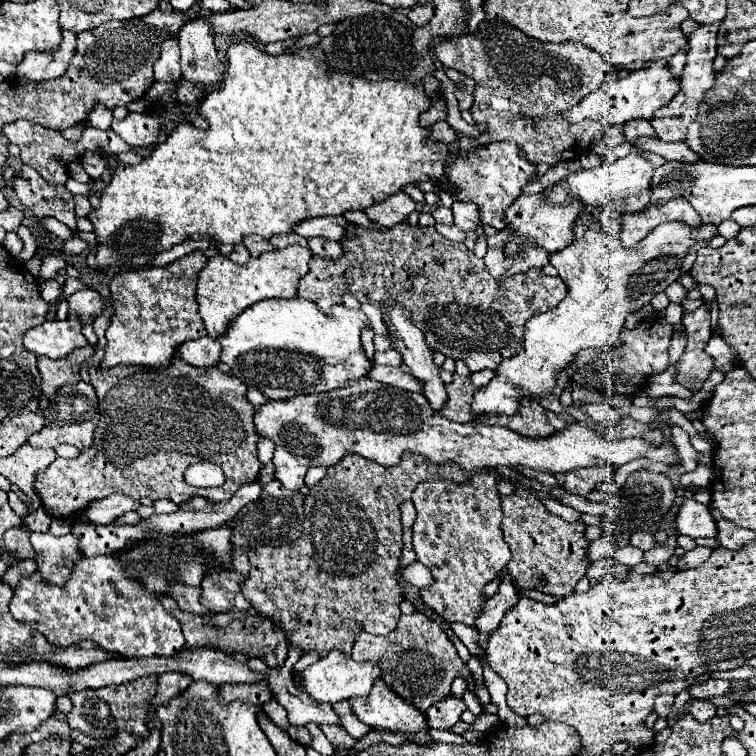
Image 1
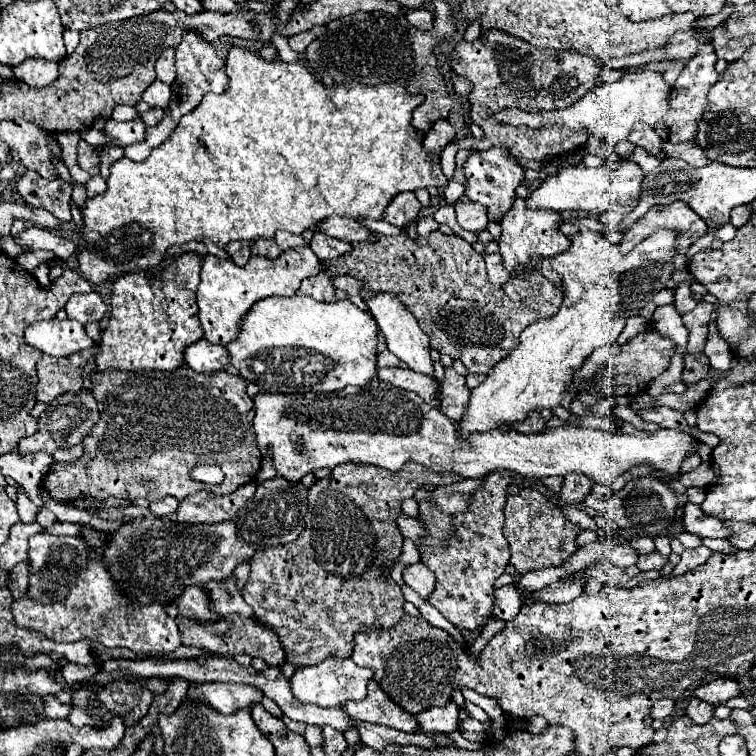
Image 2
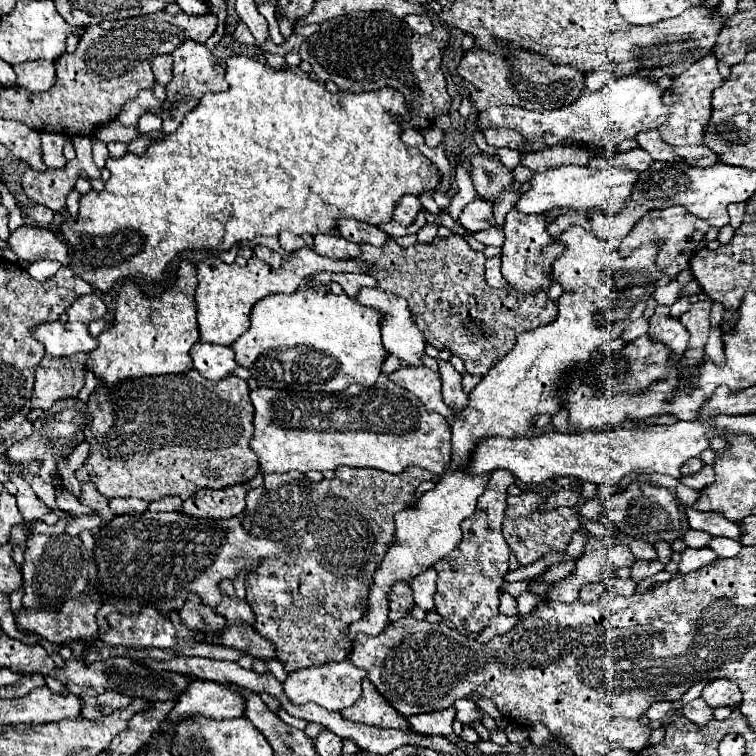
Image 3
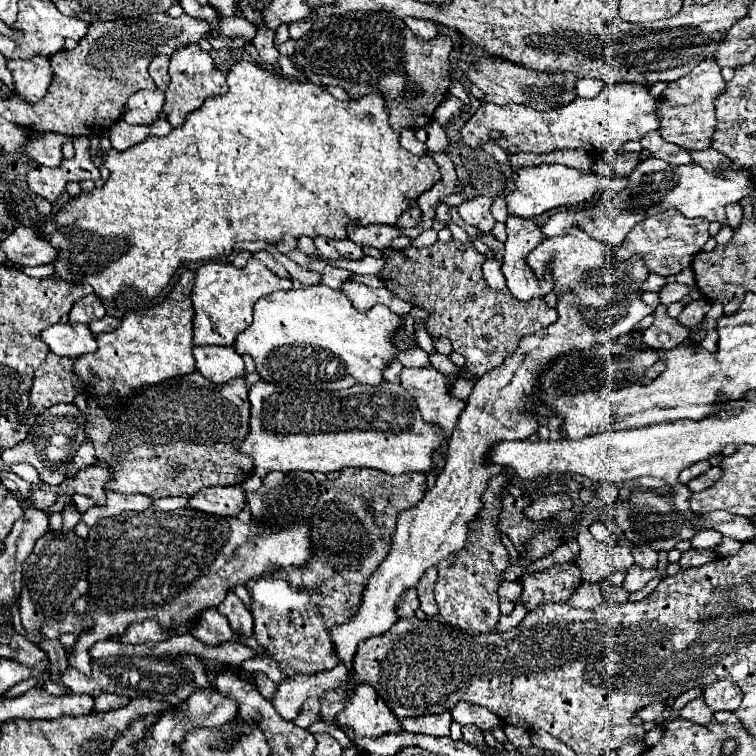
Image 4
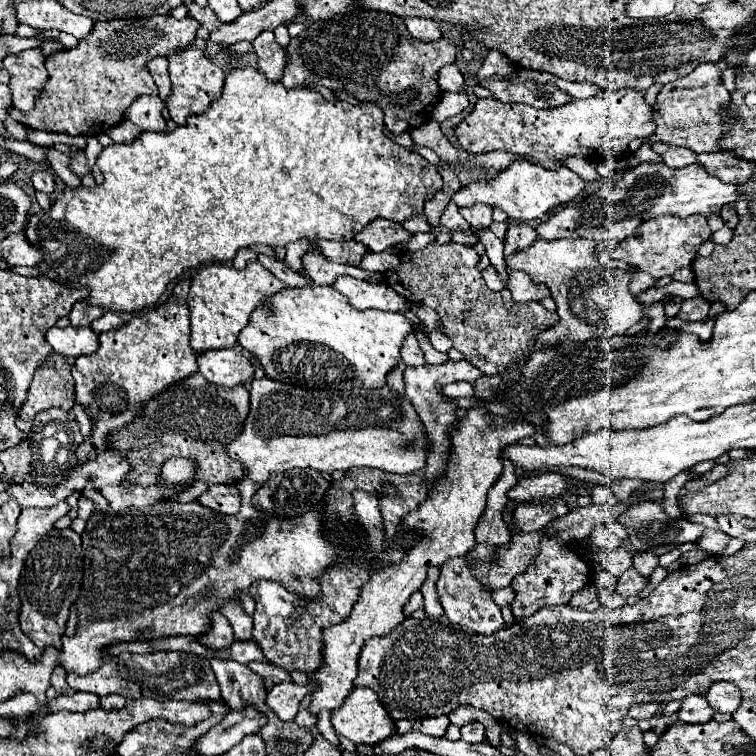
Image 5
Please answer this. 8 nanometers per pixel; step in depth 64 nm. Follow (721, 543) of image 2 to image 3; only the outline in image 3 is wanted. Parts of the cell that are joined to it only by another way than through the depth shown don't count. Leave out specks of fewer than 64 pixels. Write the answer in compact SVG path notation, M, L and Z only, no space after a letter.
M714 538L710 542L710 548L718 554L718 556L724 556L724 558L732 558L740 552L742 544L736 542L736 540L728 540L728 538Z

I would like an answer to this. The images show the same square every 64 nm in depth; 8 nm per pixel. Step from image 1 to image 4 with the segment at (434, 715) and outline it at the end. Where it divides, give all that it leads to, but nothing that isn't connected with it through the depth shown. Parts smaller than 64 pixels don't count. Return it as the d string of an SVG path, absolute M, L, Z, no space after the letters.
M444 712L440 716L420 716L420 718L400 720L402 730L430 734L430 736L450 736L450 722L452 722L450 712Z

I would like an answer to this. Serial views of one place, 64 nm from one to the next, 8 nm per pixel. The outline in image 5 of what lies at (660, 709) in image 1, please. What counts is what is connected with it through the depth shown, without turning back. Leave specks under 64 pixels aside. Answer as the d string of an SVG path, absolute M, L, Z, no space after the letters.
M646 702L646 704L634 704L628 710L628 716L636 718L636 720L648 720L648 718L652 718L652 714L656 714L656 710L654 710L654 706L650 702Z

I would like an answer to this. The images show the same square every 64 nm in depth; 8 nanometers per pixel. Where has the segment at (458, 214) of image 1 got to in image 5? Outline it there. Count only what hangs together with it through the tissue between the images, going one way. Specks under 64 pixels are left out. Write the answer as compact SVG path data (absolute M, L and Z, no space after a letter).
M474 204L472 208L460 208L460 214L476 230L488 228L492 224L492 210L488 206L482 206L482 204Z

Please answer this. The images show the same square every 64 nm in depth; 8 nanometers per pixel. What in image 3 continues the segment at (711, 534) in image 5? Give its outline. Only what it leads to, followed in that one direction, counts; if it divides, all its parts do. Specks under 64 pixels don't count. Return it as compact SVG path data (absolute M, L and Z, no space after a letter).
M690 530L690 534L686 534L682 538L690 548L706 548L712 540L712 536L708 532L696 532L696 530Z

